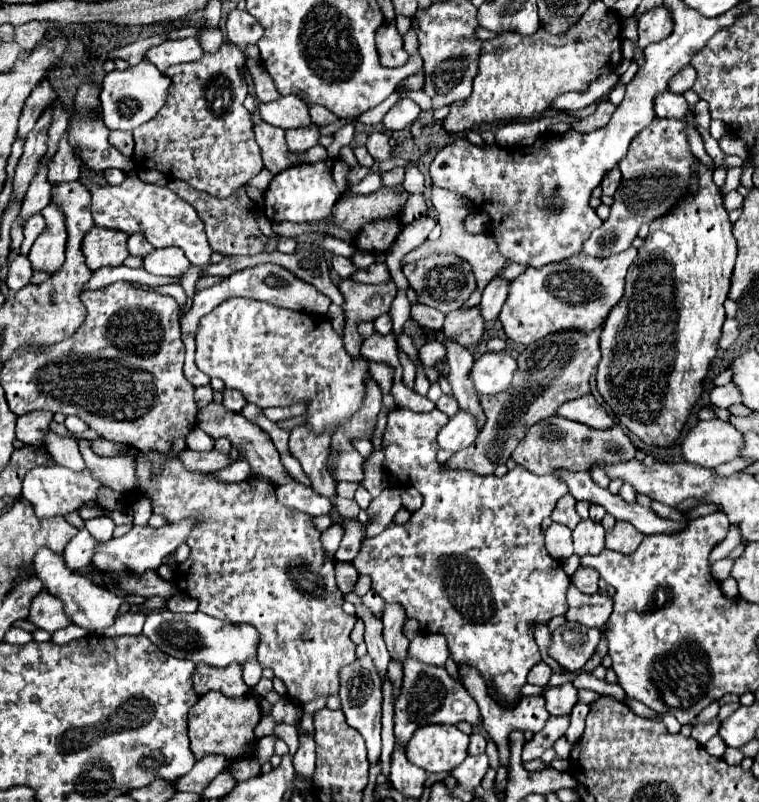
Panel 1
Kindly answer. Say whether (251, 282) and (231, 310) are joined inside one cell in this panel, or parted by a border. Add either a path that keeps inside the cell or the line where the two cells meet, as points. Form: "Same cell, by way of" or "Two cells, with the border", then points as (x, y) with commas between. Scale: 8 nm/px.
Two cells, with the border (196, 335), (201, 318), (212, 312), (219, 304), (234, 297), (257, 299), (284, 309), (296, 310), (297, 312), (304, 312), (313, 316), (324, 316)

